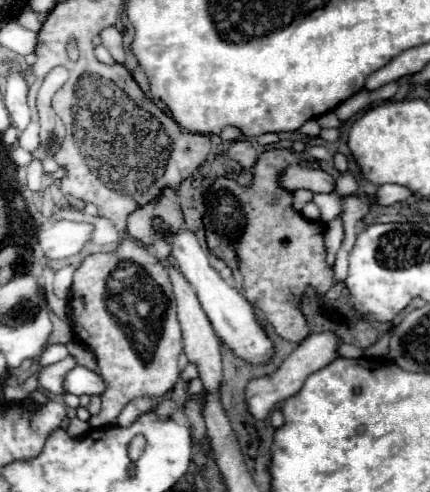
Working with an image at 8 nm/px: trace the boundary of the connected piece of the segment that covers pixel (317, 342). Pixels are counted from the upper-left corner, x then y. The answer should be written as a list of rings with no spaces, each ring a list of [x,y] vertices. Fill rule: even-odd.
[[[323,332],[323,334],[311,334],[305,338],[305,342],[301,346],[297,346],[283,362],[281,366],[273,372],[267,374],[263,378],[253,378],[249,380],[247,388],[245,388],[245,402],[247,402],[247,412],[255,418],[255,420],[265,420],[273,406],[281,400],[287,400],[289,396],[297,394],[303,386],[303,382],[307,380],[309,374],[321,370],[323,366],[327,366],[329,362],[333,362],[337,358],[337,336]]]

